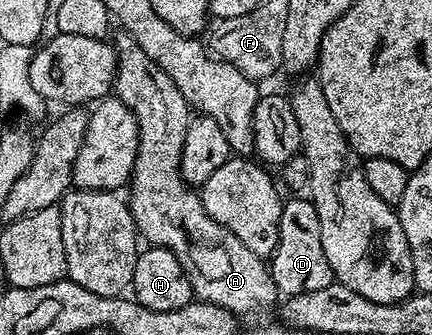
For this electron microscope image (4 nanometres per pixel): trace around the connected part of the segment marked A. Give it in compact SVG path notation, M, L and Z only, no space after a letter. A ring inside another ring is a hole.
M125 33L118 37L113 42L119 56L113 94L135 113L139 129L135 167L129 183L129 205L138 237L144 243L163 246L177 256L191 285L191 293L198 301L217 304L236 316L251 314L266 306L274 307L277 291L268 263L249 252L229 228L217 224L217 220L205 212L202 197L181 176L181 144L185 144L185 132L192 120L185 96L181 96L177 84L141 52L137 40Z

